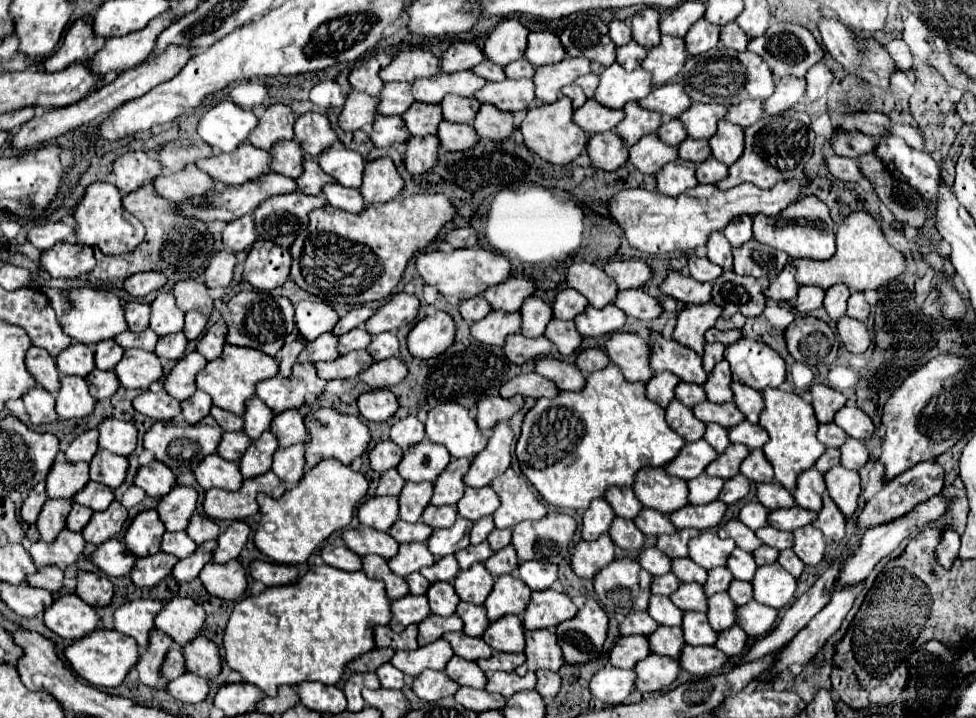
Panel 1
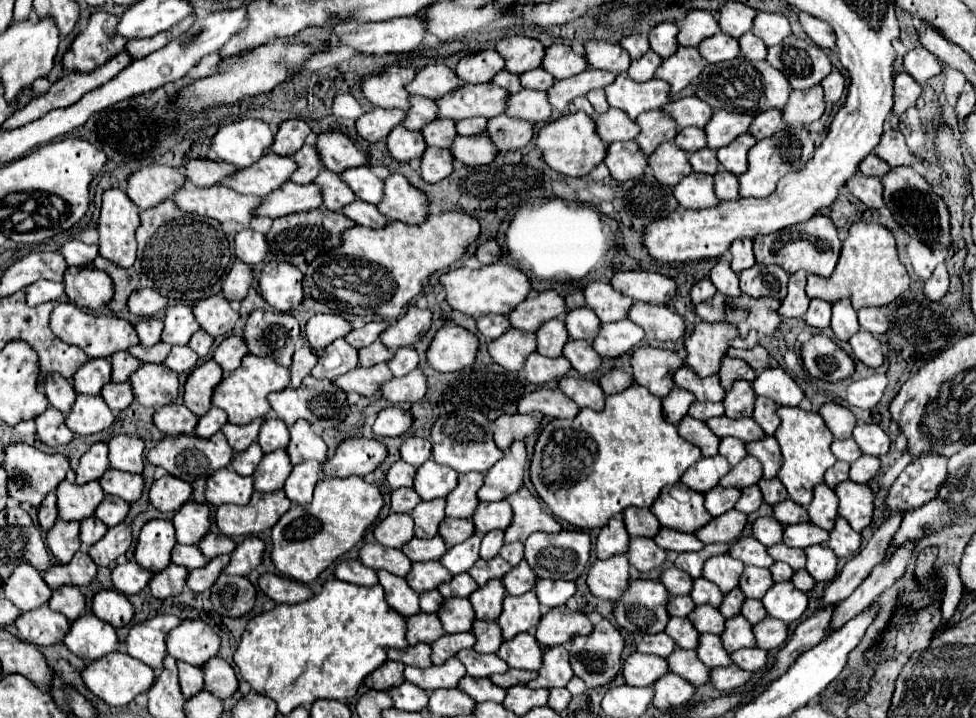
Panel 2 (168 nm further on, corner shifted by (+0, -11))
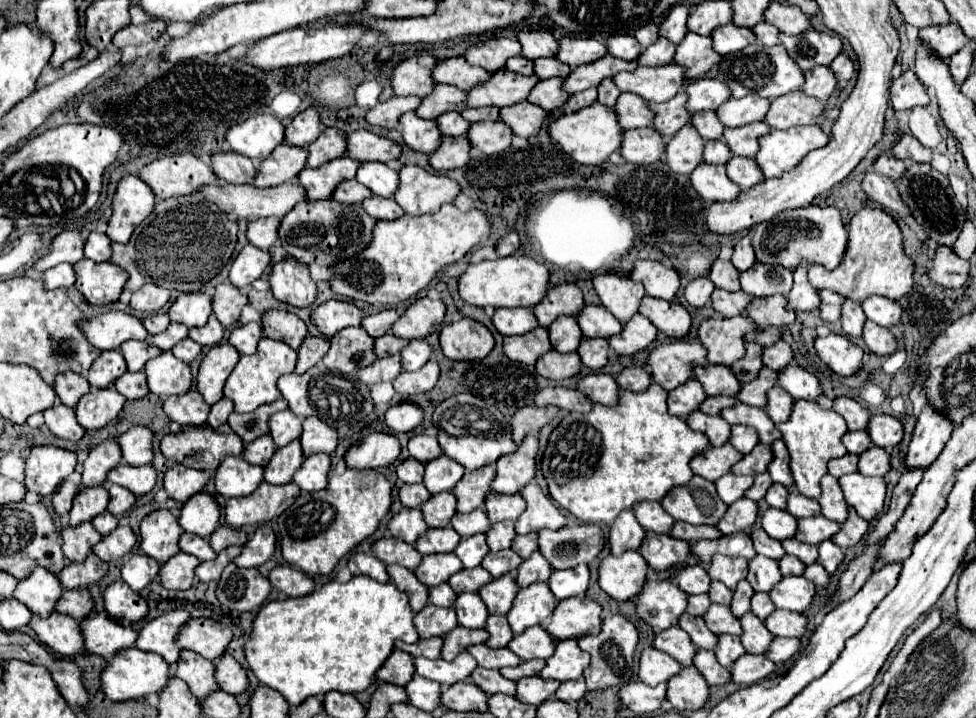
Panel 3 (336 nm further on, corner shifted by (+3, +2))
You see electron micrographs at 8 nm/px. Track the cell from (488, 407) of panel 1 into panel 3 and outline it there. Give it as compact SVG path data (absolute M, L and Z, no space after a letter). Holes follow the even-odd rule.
M524 406L524 408L518 408L518 412L514 412L514 416L510 420L512 440L516 444L520 444L526 434L536 434L542 426L546 426L556 416L556 412L558 412L556 406L548 406L548 408Z

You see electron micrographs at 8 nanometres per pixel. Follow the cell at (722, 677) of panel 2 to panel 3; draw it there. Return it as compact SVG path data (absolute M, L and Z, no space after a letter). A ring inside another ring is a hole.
M744 654L744 658L738 658L732 664L730 674L732 674L732 682L742 684L742 686L750 686L754 682L760 682L760 680L768 678L774 670L776 670L776 666L768 658Z

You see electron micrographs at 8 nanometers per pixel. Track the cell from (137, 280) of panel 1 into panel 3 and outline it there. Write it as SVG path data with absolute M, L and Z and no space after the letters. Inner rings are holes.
M148 284L148 286L142 286L140 290L132 292L132 298L130 298L130 306L134 310L142 310L142 312L158 312L170 298L170 292L156 286L156 284Z

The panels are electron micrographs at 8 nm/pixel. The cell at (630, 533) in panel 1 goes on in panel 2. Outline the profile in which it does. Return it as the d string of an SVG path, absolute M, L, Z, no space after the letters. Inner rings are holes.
M635 537L635 539L631 539L631 551L627 553L627 557L633 567L637 567L641 573L645 573L655 567L661 567L667 559L667 553L665 553L665 549L657 547L653 539Z

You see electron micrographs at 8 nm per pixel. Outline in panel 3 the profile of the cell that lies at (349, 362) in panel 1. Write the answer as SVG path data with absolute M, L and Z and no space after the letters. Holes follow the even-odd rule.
M388 356L388 358L378 358L376 362L372 362L372 366L364 366L364 370L356 370L360 382L364 382L366 386L372 386L376 382L386 382L386 380L394 380L400 374L400 356Z

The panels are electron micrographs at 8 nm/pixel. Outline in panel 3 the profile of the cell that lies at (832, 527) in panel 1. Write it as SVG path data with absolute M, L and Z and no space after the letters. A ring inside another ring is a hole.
M848 508L848 518L840 526L840 532L832 536L832 542L842 548L856 546L860 542L860 538L866 534L866 530L868 530L868 522L862 520L860 516L856 516L856 512L852 508Z

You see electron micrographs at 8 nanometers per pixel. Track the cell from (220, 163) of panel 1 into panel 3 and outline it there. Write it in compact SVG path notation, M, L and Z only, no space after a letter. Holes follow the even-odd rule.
M280 144L272 154L258 164L254 186L278 186L296 180L298 172L306 166L306 148Z

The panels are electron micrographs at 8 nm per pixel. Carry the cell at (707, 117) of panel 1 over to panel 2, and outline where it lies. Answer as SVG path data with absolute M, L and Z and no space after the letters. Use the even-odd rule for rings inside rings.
M715 111L711 117L711 123L707 123L707 143L711 149L719 149L729 145L733 139L749 131L749 125L753 121L753 115L747 113L727 113L727 111Z

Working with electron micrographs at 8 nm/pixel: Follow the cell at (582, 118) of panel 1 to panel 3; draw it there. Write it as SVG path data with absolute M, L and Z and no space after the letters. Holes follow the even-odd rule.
M622 92L614 110L616 110L622 130L652 126L652 118L654 118L652 110L648 110L646 100L642 100L640 96L636 96L632 92Z

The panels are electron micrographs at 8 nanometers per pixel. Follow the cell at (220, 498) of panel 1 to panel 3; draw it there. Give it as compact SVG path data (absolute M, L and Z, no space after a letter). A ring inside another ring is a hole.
M262 482L254 494L226 500L224 508L226 524L232 528L240 528L240 526L268 522L280 516L298 498L298 494L300 488L294 482L280 486Z

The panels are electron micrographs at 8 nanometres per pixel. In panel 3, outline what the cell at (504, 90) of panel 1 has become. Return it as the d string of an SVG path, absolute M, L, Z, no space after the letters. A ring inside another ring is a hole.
M548 78L548 80L540 80L536 82L536 86L530 90L528 94L528 100L548 112L552 112L554 108L560 108L568 94L560 90L560 84L562 84L562 78Z

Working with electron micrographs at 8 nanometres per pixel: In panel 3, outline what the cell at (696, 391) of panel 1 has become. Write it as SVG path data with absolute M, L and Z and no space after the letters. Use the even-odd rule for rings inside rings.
M708 396L708 398L700 404L700 410L702 410L704 414L720 414L722 408L728 408L728 406L734 406L734 404L736 404L736 398L732 398L732 396L716 396L716 398Z

